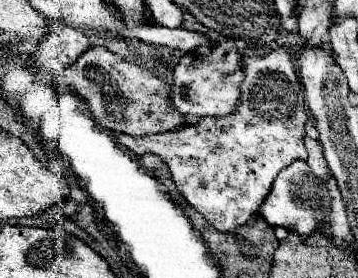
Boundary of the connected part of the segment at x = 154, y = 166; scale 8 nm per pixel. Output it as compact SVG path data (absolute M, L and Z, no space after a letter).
M147 154L147 156L143 156L141 158L141 164L151 172L151 174L155 174L161 182L163 180L171 180L169 176L169 168L167 168L167 164L161 160L161 158L157 158L157 156L153 156L153 154Z

